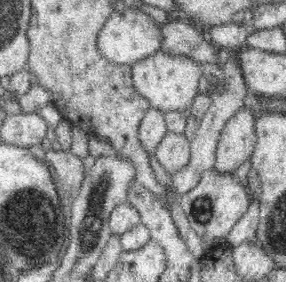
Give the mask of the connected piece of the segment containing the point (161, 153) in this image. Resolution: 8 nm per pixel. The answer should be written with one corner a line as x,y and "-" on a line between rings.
167,132
154,151
157,161
169,174
174,174
190,162
190,142
184,134

